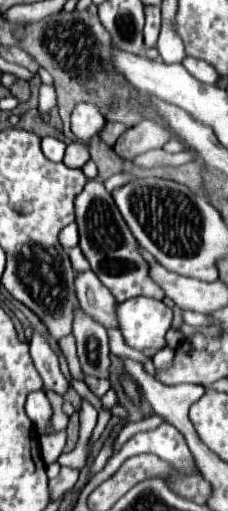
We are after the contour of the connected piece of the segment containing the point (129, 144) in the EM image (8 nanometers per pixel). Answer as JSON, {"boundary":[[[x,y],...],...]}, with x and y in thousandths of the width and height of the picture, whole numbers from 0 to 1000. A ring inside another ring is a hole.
{"boundary":[[[623,235],[596,247],[561,250],[500,282],[500,297],[544,309],[579,313],[605,301],[632,301],[675,290],[711,290],[746,274],[746,258],[719,254],[702,243],[667,235]]]}

